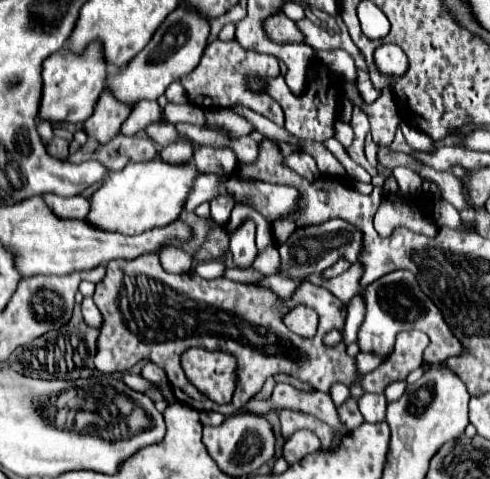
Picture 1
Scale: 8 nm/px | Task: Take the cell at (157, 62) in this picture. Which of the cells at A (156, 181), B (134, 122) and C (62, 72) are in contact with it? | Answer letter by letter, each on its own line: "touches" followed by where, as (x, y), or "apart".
A: apart
B: touches (144, 99)
C: touches (104, 79)

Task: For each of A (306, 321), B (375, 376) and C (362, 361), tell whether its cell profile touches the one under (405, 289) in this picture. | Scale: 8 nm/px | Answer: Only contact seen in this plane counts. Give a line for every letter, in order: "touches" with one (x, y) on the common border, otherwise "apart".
A: apart
B: touches (410, 329)
C: touches (372, 354)

